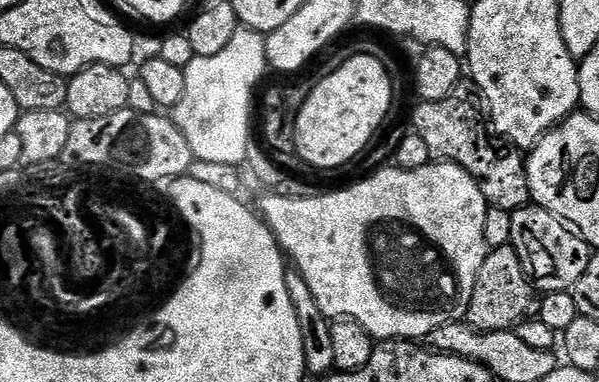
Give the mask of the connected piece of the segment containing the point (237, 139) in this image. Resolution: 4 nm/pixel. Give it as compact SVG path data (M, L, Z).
M239 27L230 38L230 46L210 58L196 56L184 67L186 91L182 94L182 102L171 109L170 118L182 130L186 142L190 142L190 150L197 161L204 164L221 164L228 168L231 164L244 164L246 150L252 136L252 95L264 75L269 75L268 55L266 54L266 36L263 32L255 32L252 28Z

